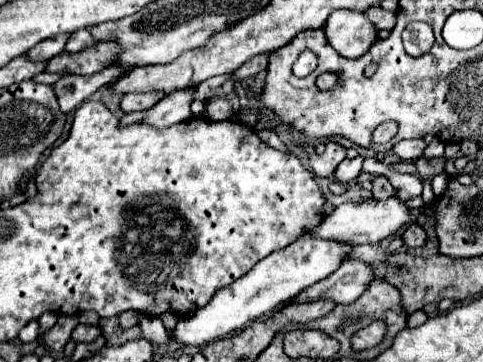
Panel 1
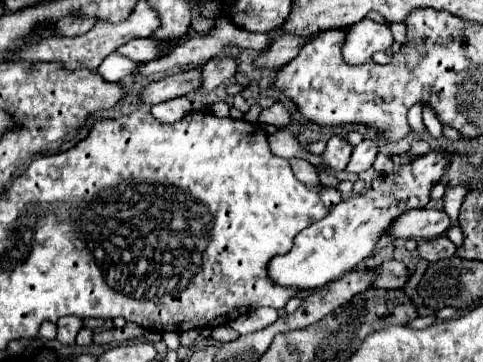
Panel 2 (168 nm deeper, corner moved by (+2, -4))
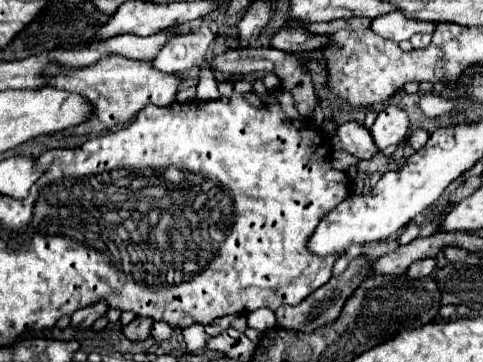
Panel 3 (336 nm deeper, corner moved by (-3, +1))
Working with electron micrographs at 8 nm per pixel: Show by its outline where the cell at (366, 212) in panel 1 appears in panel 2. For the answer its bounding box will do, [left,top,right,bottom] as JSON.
[384,209,450,239]

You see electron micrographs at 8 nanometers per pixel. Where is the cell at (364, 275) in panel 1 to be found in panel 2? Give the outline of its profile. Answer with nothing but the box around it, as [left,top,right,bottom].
[372,261,408,289]

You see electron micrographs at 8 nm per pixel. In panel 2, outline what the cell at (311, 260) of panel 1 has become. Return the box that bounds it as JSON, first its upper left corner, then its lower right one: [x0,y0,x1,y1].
[268,151,446,291]

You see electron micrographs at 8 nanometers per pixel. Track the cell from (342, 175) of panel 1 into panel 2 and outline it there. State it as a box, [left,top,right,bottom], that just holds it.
[346,139,378,175]

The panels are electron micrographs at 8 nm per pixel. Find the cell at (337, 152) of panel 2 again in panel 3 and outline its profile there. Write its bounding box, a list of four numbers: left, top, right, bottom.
[333,122,379,160]

